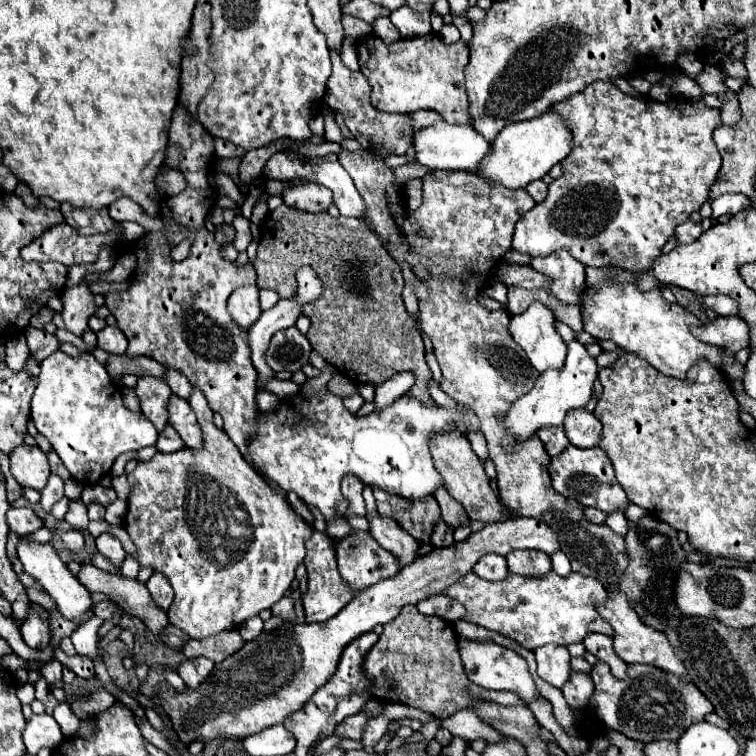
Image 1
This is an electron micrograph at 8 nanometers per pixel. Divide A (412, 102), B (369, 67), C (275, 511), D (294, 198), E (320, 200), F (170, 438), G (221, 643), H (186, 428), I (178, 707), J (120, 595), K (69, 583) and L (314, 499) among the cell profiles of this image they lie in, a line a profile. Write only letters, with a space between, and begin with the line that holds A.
A B
C
D E
F
G
H
I
J
K
L

